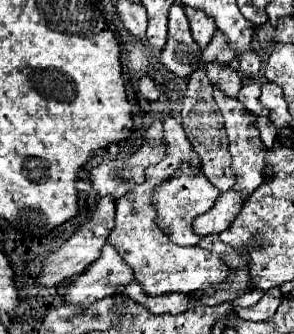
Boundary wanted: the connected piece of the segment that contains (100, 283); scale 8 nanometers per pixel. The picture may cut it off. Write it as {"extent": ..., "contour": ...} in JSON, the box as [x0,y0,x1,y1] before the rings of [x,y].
{"extent":[63,245,133,311],"contour":[[[105,245],[101,249],[101,257],[67,285],[63,301],[83,311],[91,307],[95,301],[113,295],[117,287],[121,285],[125,287],[131,281],[133,281],[131,269],[123,263],[119,253],[111,245]]]}

